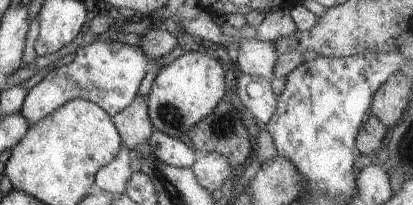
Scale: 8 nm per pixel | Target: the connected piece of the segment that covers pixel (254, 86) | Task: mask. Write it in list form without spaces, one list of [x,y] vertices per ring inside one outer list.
[[[240,75],[237,79],[237,103],[253,113],[261,126],[273,116],[278,103],[277,97],[271,89],[271,81],[251,75]]]

